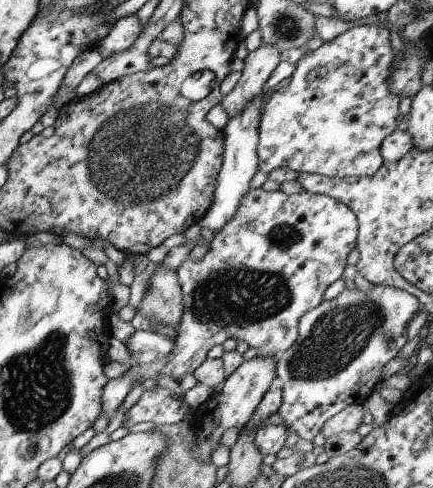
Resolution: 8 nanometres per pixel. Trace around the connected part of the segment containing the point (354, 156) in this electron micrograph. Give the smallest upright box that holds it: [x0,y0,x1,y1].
[255,25,400,177]

